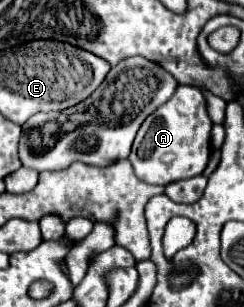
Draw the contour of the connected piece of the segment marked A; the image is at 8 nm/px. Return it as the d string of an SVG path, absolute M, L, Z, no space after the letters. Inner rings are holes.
M179 85L175 95L157 111L153 111L137 131L129 155L135 175L151 185L167 185L201 175L211 155L211 127L213 121L207 113L203 93L197 87Z

